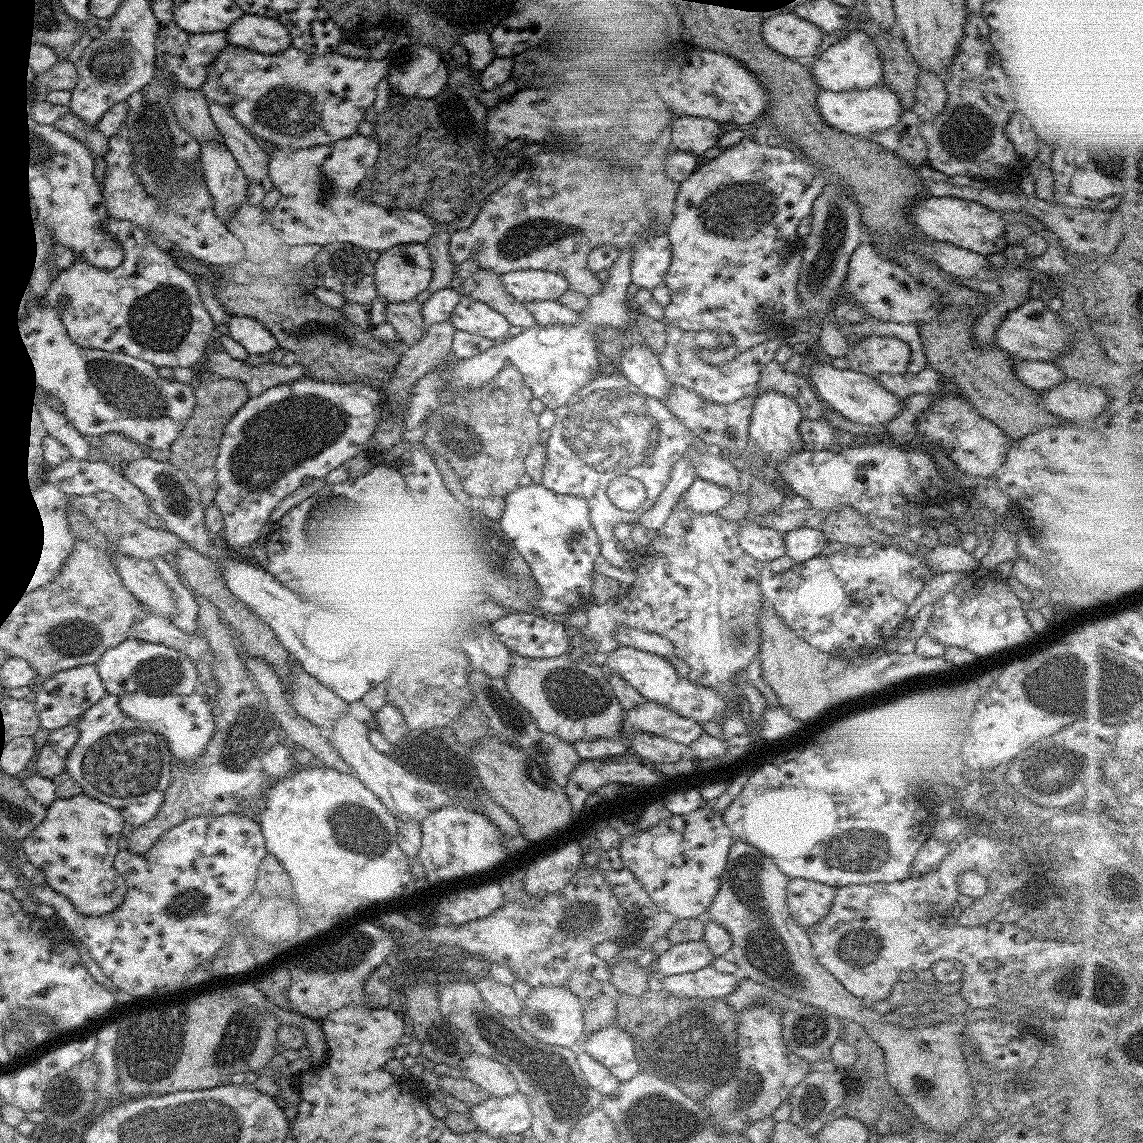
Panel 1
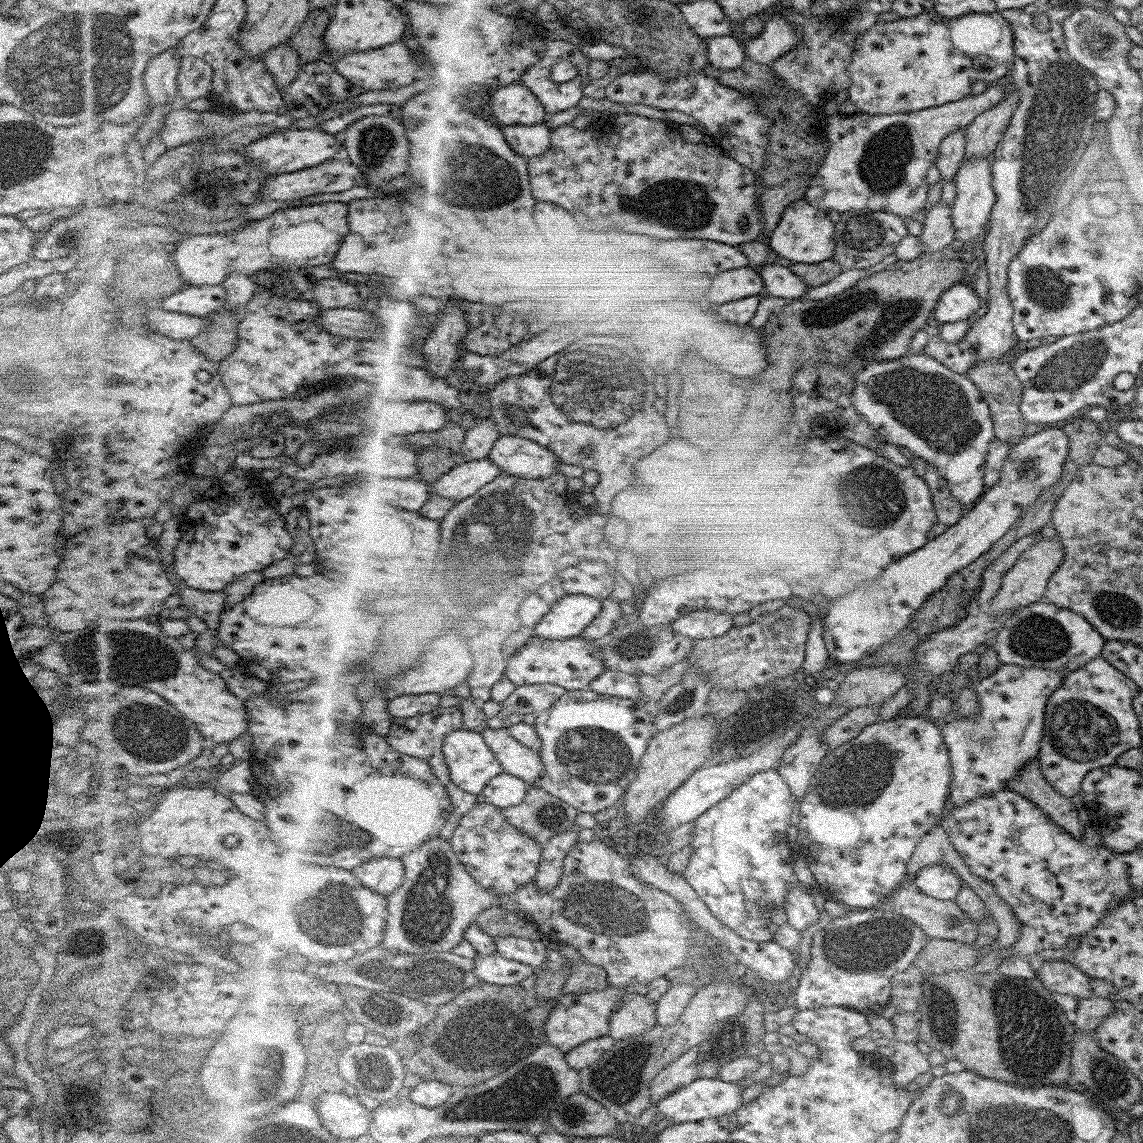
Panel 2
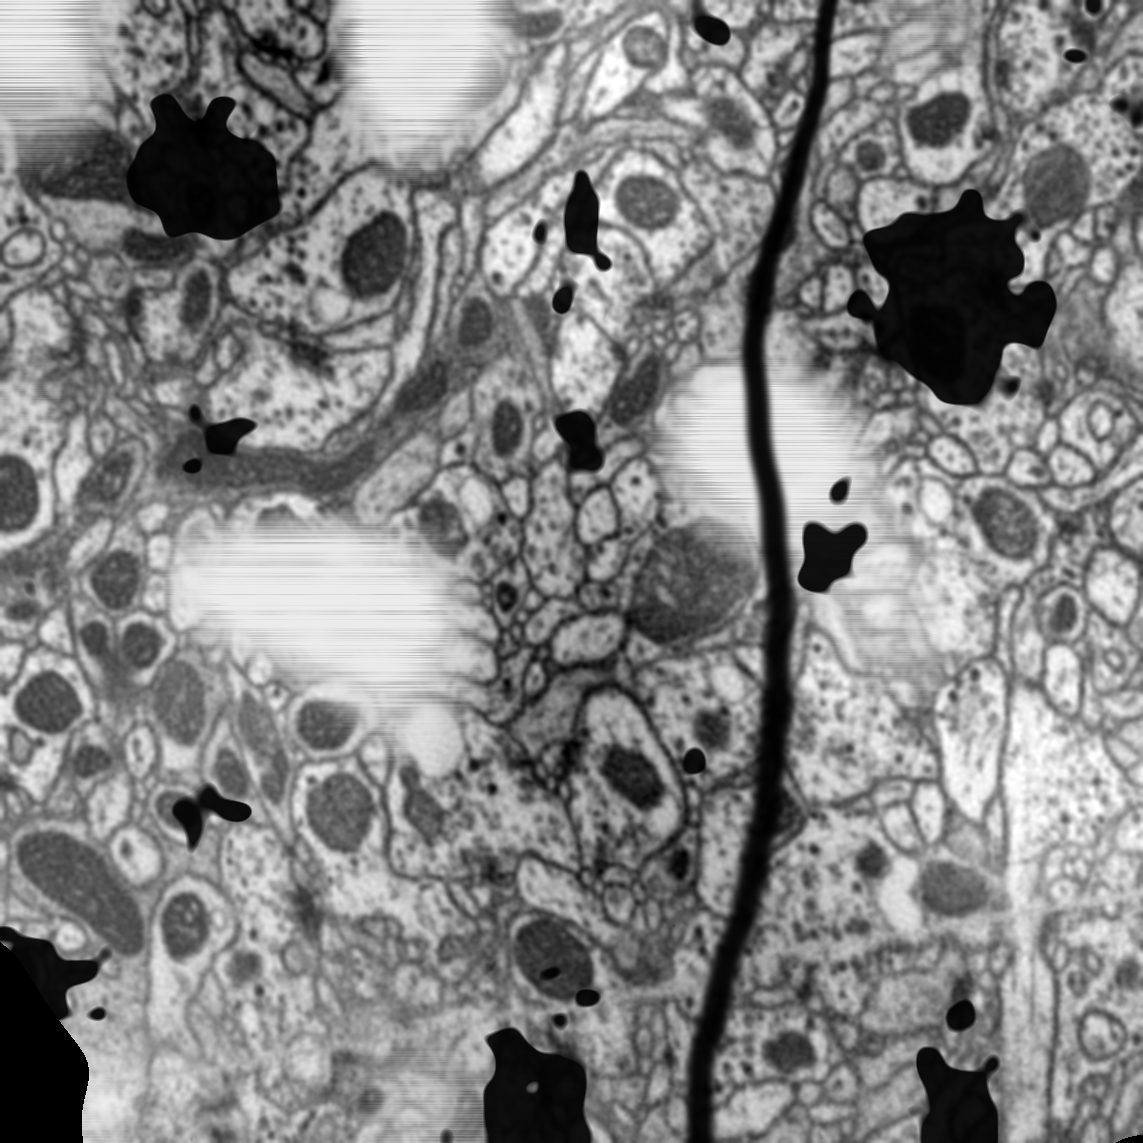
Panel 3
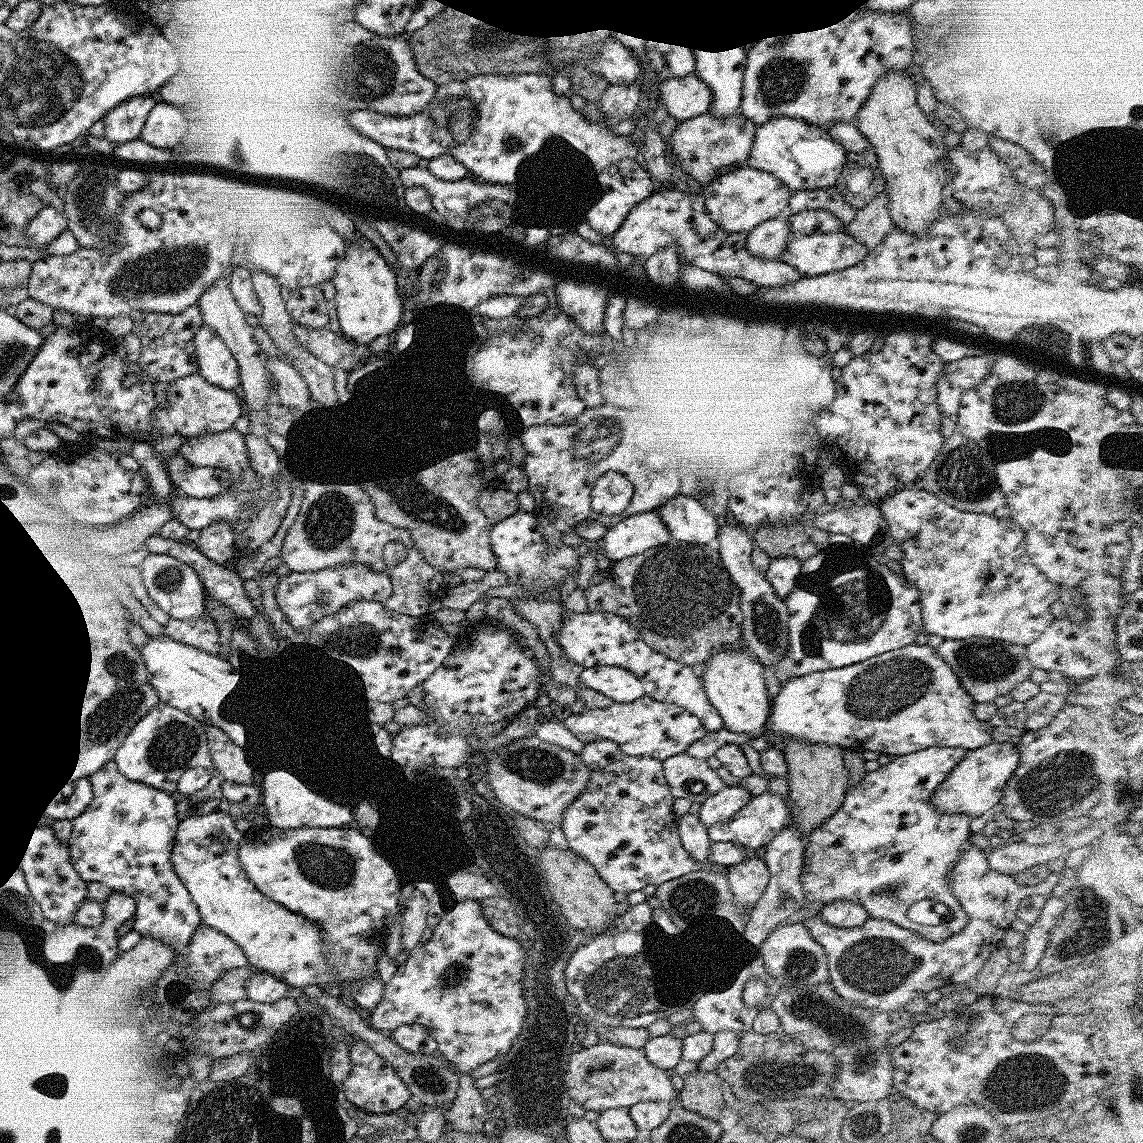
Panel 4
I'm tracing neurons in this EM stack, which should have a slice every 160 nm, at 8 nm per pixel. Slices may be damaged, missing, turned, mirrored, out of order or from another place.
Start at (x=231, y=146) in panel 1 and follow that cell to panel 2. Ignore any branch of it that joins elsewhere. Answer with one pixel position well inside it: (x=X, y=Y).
(x=950, y=154)

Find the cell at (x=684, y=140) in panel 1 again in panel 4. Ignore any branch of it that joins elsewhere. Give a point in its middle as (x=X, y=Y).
(x=665, y=217)

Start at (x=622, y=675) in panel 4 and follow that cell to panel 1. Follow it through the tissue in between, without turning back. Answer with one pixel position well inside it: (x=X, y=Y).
(x=658, y=680)

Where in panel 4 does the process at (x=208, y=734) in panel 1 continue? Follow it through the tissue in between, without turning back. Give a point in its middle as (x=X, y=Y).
(x=206, y=853)

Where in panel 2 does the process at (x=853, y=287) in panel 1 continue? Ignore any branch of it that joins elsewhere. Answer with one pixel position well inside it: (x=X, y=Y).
(x=309, y=235)

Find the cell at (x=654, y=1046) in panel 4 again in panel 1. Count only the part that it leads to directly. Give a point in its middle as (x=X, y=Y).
(x=682, y=959)

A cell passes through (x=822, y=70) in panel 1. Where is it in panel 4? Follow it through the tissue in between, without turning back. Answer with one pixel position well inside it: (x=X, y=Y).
(x=806, y=157)

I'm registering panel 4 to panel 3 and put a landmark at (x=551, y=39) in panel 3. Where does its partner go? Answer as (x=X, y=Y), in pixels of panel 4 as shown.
(x=146, y=668)

